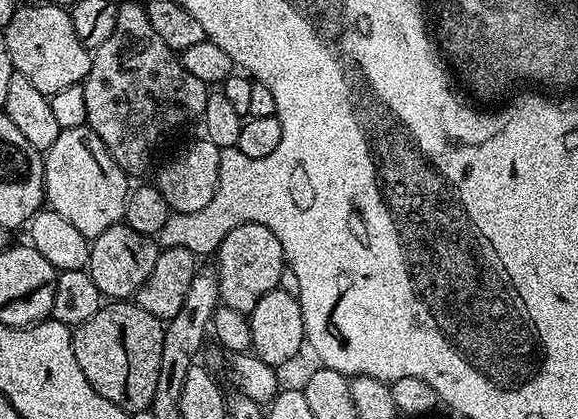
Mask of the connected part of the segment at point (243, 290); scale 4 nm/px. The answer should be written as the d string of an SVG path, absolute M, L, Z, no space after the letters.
M240 225L232 229L217 249L215 260L221 305L244 315L253 310L255 303L259 303L267 291L278 288L280 273L286 267L279 239L275 239L273 232L262 225Z

